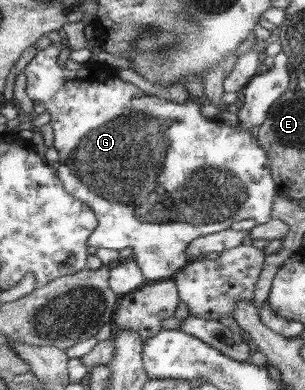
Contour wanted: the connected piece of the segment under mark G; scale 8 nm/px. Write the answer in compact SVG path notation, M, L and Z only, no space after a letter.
M49 45L42 51L37 50L34 58L27 64L24 69L26 73L26 92L27 96L35 103L43 104L45 110L49 112L51 128L54 132L53 148L59 152L59 164L61 167L57 170L57 177L70 196L76 200L83 201L85 205L93 210L96 217L99 218L99 227L92 234L90 244L96 249L106 248L109 250L121 251L125 248L131 248L134 251L132 260L137 263L141 269L142 275L146 282L153 282L163 279L174 279L177 271L185 267L189 262L187 251L189 244L193 240L200 239L214 233L225 231L239 220L255 220L259 225L266 224L272 219L272 205L275 203L275 194L277 186L271 175L269 158L267 151L261 148L254 133L241 129L237 126L221 126L215 122L215 118L201 118L201 106L193 102L190 96L184 104L175 103L155 95L147 95L131 82L126 82L119 77L117 68L88 60L83 63L81 68L68 70L59 65L57 57L61 47Z

